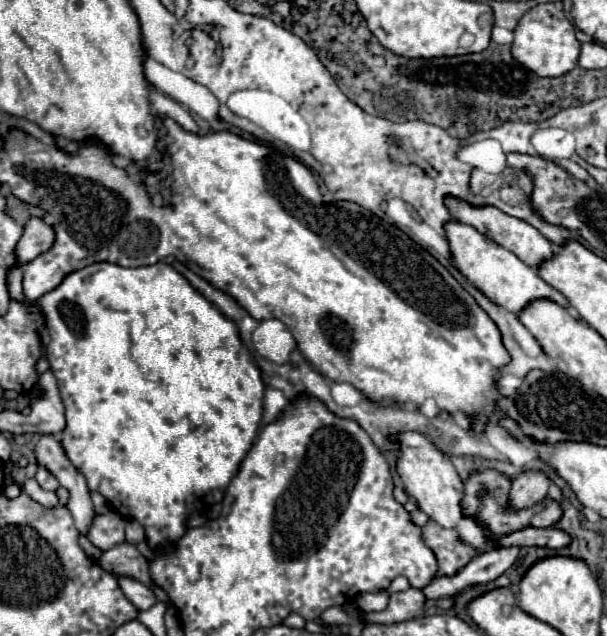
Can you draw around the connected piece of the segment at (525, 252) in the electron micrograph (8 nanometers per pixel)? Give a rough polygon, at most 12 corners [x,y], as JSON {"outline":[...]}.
{"outline":[[444,197],[452,217],[538,267],[552,245],[538,229],[492,205]]}

